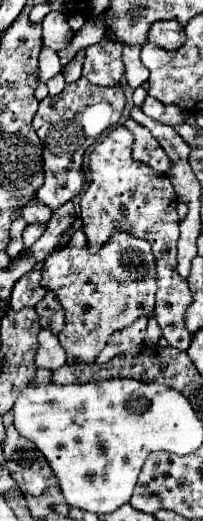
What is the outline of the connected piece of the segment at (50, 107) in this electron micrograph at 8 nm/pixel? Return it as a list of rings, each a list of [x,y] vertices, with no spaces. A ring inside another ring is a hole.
[[[80,78],[74,84],[66,84],[66,88],[56,96],[46,96],[40,102],[38,114],[34,116],[34,130],[44,144],[44,184],[36,192],[36,200],[56,212],[62,204],[70,202],[76,194],[82,192],[84,176],[82,176],[82,158],[88,146],[100,140],[100,136],[112,128],[124,110],[126,98],[122,86],[102,88],[90,84],[86,78]]]

